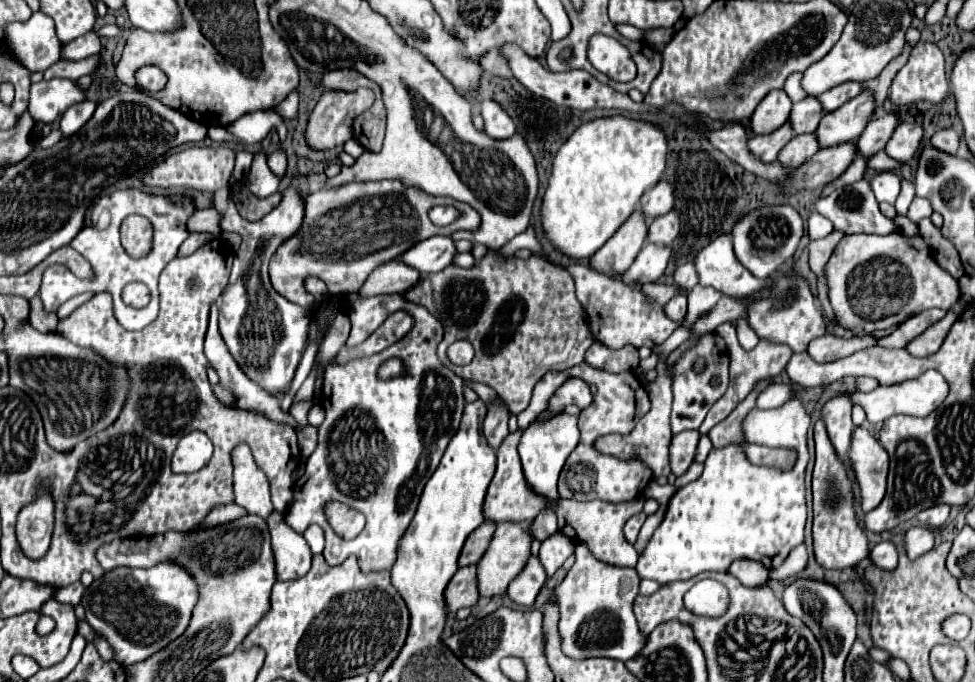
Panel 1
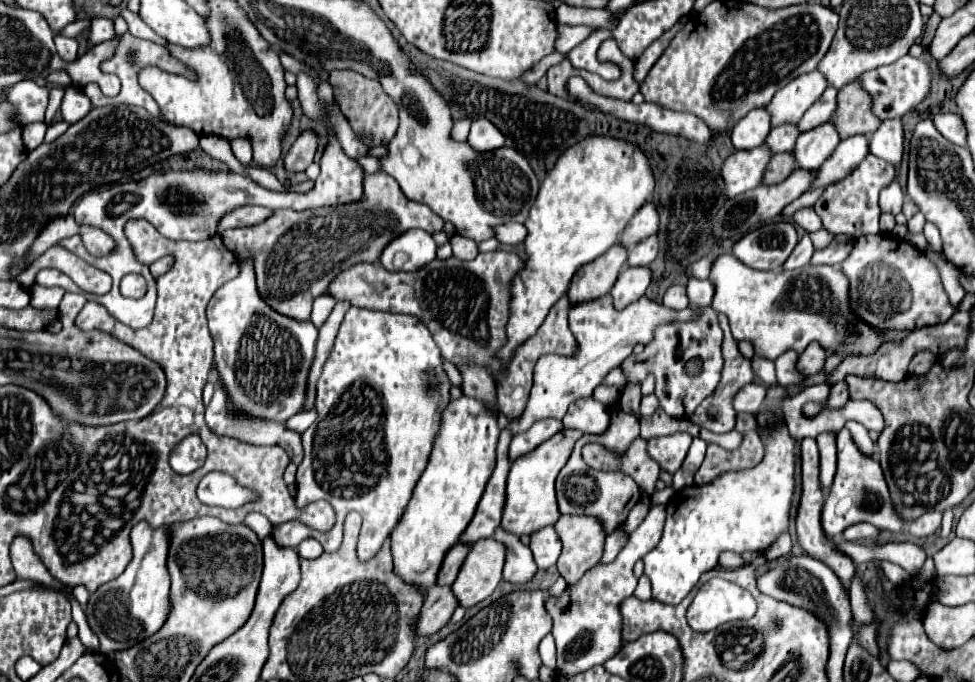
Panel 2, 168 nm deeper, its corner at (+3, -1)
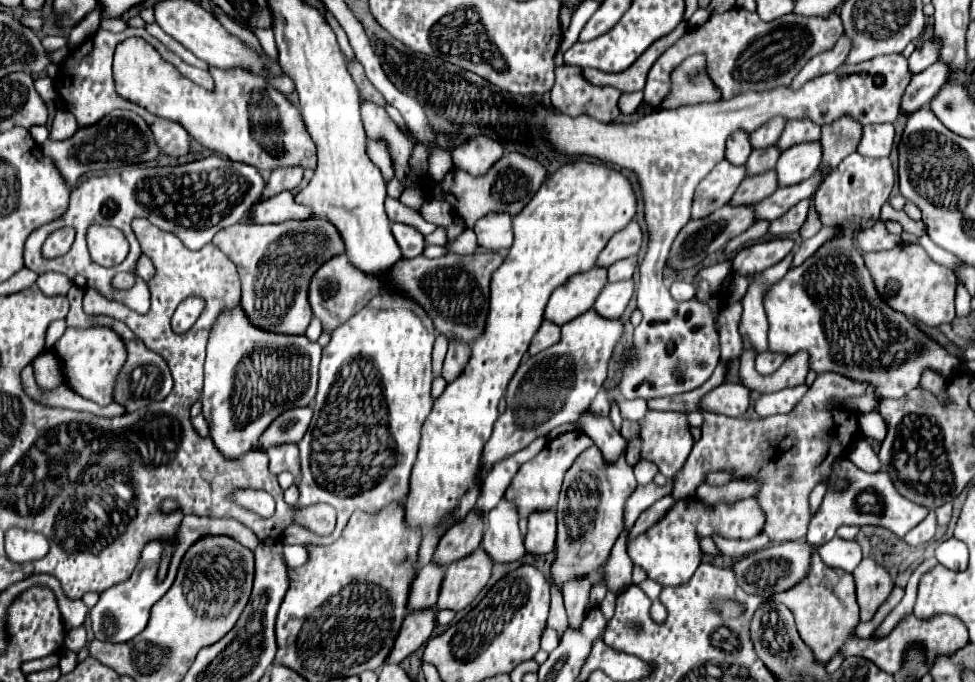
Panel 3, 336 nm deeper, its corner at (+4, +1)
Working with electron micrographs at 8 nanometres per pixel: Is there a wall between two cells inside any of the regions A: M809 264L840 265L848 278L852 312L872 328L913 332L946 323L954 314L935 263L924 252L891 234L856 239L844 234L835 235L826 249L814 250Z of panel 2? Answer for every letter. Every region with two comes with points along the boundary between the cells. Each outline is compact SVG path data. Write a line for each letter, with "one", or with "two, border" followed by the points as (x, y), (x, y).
A: two, border (855, 239), (850, 253), (840, 265)

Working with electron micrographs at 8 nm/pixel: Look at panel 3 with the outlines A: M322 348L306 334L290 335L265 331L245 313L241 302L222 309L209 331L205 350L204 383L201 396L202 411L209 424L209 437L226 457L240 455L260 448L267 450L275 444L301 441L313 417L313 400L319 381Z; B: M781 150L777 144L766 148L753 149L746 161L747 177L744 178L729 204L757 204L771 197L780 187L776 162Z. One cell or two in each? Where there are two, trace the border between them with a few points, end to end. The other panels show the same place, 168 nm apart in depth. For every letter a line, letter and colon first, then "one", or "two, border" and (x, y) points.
A: two, border (311, 406), (298, 406), (280, 414), (260, 436), (257, 444), (258, 447)
B: two, border (774, 169), (771, 168), (747, 176)

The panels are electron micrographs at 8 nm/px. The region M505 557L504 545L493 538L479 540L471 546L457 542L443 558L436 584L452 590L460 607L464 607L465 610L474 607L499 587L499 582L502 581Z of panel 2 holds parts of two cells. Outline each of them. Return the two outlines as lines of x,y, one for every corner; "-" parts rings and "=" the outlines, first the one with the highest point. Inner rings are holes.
493,538
482,539
470,546
469,554
449,589
465,610
489,597
499,582
505,564
506,549
=
457,542
456,545
453,545
447,551
439,569
438,580
436,580
437,585
449,588
455,582
458,571
460,571
463,561
465,561
465,558
469,554
469,549
470,545
463,545
463,543

